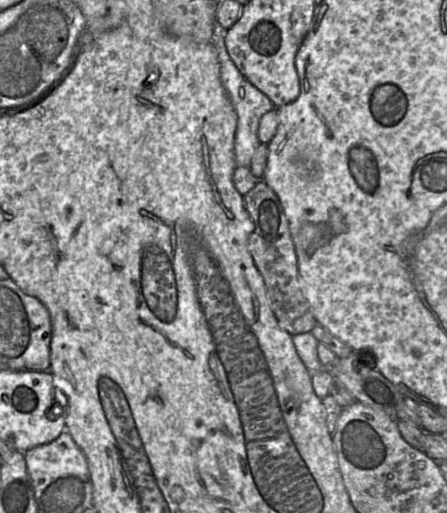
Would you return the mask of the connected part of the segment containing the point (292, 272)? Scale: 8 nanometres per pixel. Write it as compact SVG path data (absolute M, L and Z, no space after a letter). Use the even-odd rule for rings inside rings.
M257 180L243 198L245 208L254 223L254 230L248 239L248 250L263 277L278 324L291 335L311 333L317 320L299 278L295 246L278 196L263 180Z

